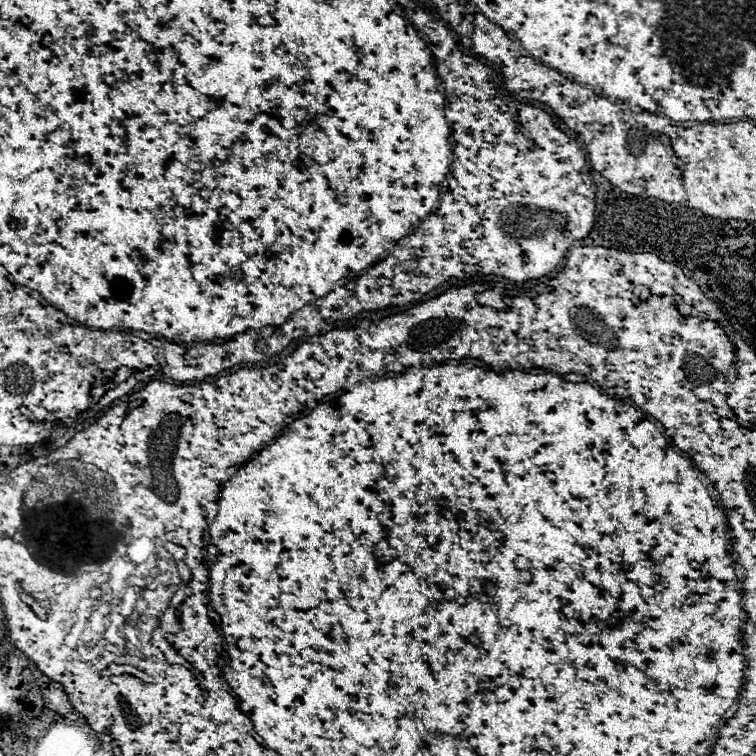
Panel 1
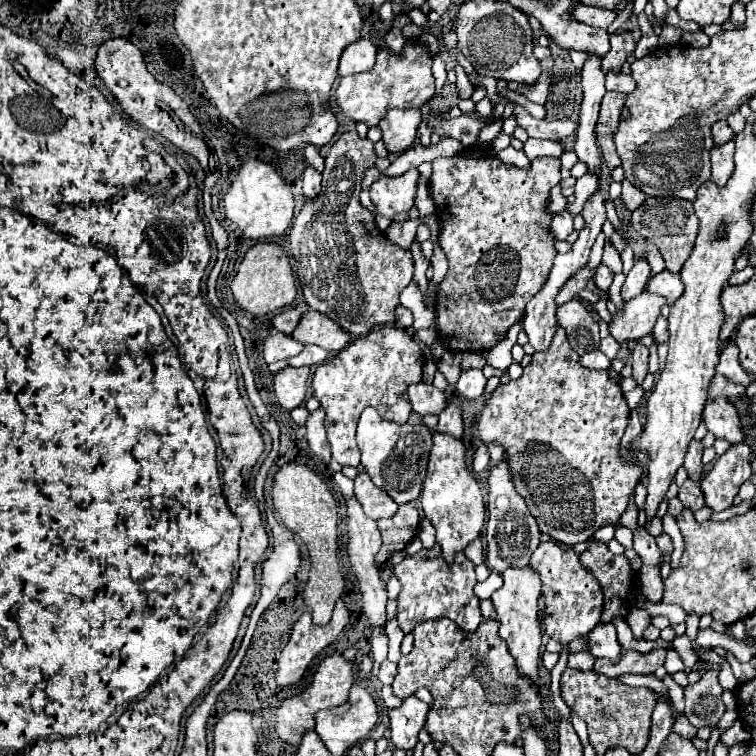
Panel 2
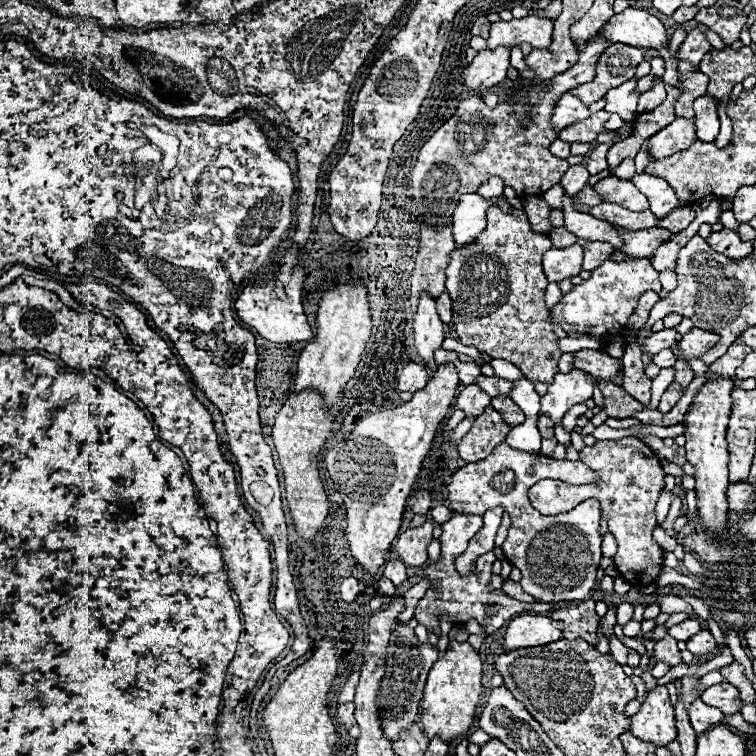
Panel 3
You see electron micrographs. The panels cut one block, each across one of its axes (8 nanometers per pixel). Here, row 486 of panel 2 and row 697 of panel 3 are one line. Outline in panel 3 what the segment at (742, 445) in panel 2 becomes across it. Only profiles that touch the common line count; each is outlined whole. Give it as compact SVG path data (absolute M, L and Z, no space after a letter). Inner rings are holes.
M714 684L704 690L700 700L714 706L714 708L720 708L724 712L724 716L738 714L742 708L740 692L732 684Z

